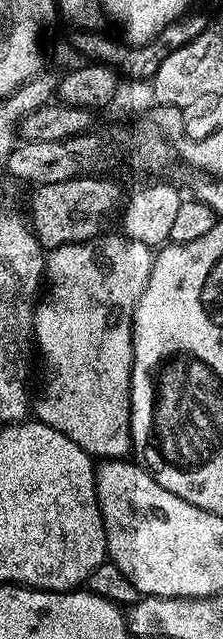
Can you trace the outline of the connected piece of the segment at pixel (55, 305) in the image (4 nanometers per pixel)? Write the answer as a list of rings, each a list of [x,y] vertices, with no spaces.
[[[118,232],[106,233],[81,242],[68,242],[46,254],[46,287],[34,307],[34,340],[37,353],[39,350],[46,361],[50,379],[42,395],[33,399],[32,414],[37,421],[56,428],[56,432],[64,432],[68,440],[80,444],[80,448],[95,459],[122,460],[132,450],[130,373],[134,363],[134,309],[148,282],[154,254],[151,247],[140,244],[140,240],[132,240]]]

